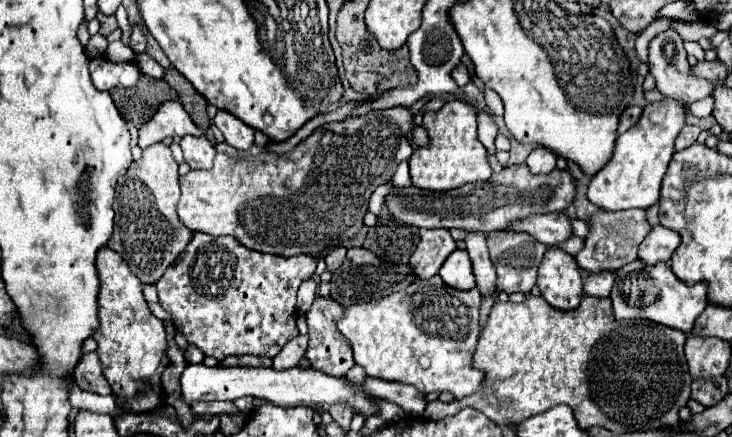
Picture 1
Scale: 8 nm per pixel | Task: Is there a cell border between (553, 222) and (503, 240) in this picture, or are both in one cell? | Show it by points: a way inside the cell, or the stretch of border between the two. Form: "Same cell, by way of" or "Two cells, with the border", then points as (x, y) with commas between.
Two cells, with the border (510, 229), (529, 233), (549, 248)

